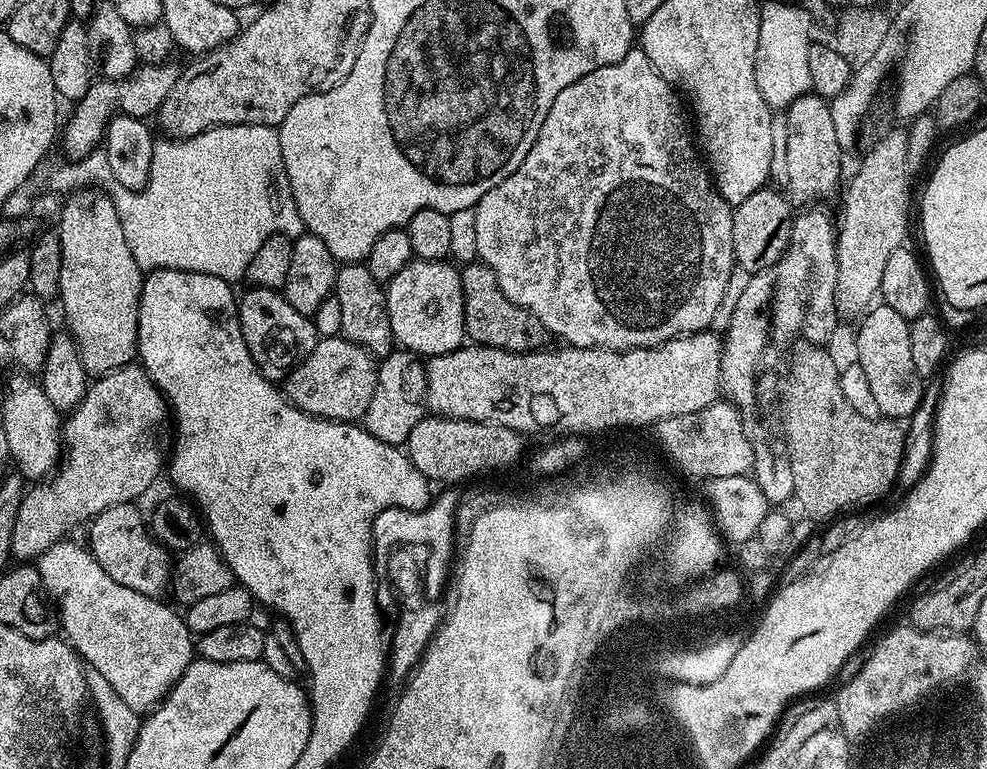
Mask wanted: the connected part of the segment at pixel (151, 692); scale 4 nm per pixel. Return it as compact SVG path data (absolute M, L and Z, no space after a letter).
M72 538L59 540L54 546L50 546L35 561L34 567L40 571L40 577L44 583L44 589L48 591L51 603L58 609L58 624L62 629L63 635L66 637L72 649L80 656L85 665L94 667L98 670L98 674L102 674L110 682L110 686L114 686L114 691L121 696L123 701L130 706L130 710L147 714L168 695L168 691L178 682L178 678L182 678L182 674L192 664L194 659L194 636L188 631L187 624L184 623L183 615L171 603L163 604L163 599L147 596L146 594L138 594L138 590L130 590L130 586L122 586L122 582L114 582L114 578L110 578L110 574L106 574L106 570L102 570L102 566L98 566L98 562L92 557L91 552L83 543L75 544Z

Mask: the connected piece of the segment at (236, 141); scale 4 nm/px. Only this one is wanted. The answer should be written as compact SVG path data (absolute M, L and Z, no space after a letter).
M223 124L217 128L208 128L197 136L183 138L160 138L154 146L154 158L150 162L150 178L144 188L137 192L126 190L126 186L112 184L110 199L114 210L118 210L118 222L122 222L122 234L126 234L126 246L130 246L130 254L134 254L134 262L138 262L141 270L153 268L173 268L198 274L214 274L214 278L222 278L229 282L243 281L246 277L246 266L250 266L250 258L258 254L262 242L274 234L283 234L293 238L305 235L306 229L298 214L298 206L294 206L294 194L290 190L290 178L286 174L286 166L282 162L282 146L280 134L275 127L266 124Z

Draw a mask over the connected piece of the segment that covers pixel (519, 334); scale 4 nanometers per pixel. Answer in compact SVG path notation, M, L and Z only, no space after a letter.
M482 262L465 263L459 269L464 295L464 330L467 339L474 344L485 344L507 352L535 352L543 349L550 333L522 306L510 302L494 278L494 270Z

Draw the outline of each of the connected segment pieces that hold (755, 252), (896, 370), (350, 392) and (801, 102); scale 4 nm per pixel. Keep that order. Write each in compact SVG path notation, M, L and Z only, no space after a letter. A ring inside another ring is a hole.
M772 186L759 188L746 202L735 205L732 214L732 254L735 263L750 273L774 266L790 242L794 208L787 195L775 191Z
M880 302L864 312L856 329L856 334L858 344L857 363L862 366L866 379L870 381L870 390L874 393L874 399L878 402L881 417L904 422L907 416L915 414L916 407L919 406L920 399L924 396L924 388L920 385L923 384L922 378L914 370L914 357L912 357L912 351L910 351L910 321L902 318L902 314L898 314L898 310L890 310L890 306ZM896 344L902 344L902 358L900 360L894 358L896 362L892 362L892 356L900 356L898 354L900 346L896 346Z
M341 335L326 336L317 339L314 350L310 350L308 357L287 373L282 391L294 407L309 412L312 416L321 416L323 420L356 422L366 414L366 406L370 406L377 367L372 353L362 346Z
M809 94L794 98L786 113L786 192L797 205L812 206L815 200L834 195L840 180L842 149L834 134L832 105L823 96Z

